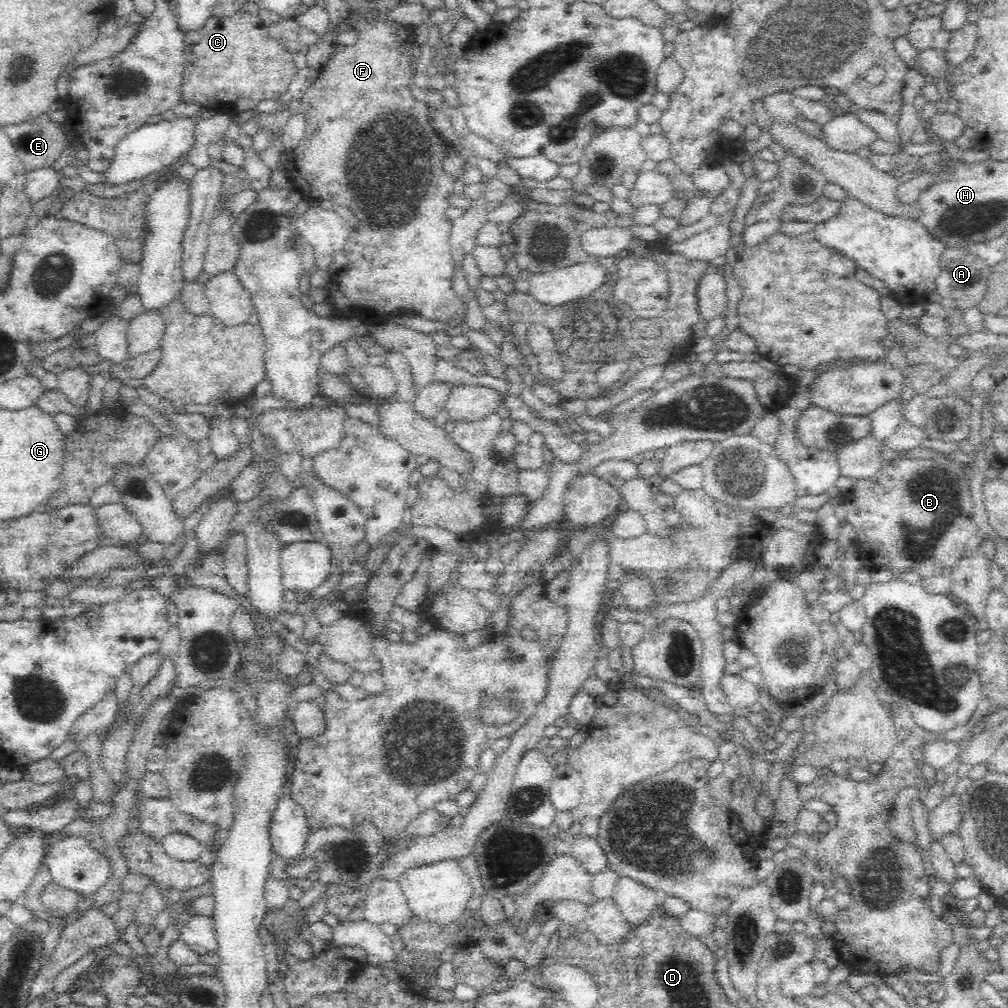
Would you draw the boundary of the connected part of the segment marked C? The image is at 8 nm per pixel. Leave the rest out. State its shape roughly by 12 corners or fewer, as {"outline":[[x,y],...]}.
{"outline":[[258,15],[185,35],[182,100],[235,116],[300,70]]}

